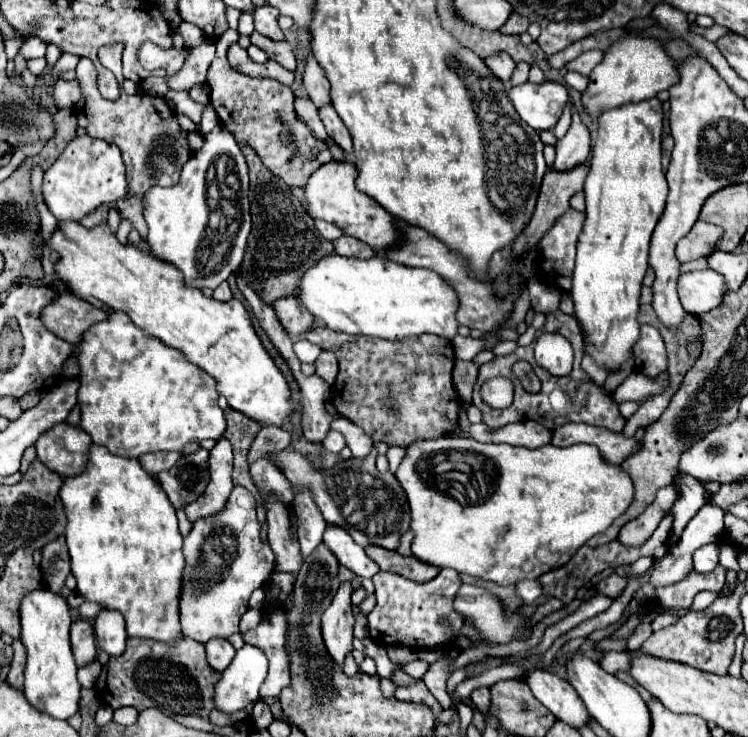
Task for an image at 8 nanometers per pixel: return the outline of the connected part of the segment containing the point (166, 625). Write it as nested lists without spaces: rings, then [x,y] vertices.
[[[91,444],[89,460],[81,474],[63,478],[59,498],[65,508],[65,538],[71,554],[71,568],[77,578],[77,590],[85,600],[101,602],[107,610],[117,610],[127,622],[127,634],[161,642],[175,642],[179,632],[179,582],[185,566],[181,554],[183,536],[177,528],[175,508],[159,482],[147,474],[135,458],[111,454],[99,444]]]

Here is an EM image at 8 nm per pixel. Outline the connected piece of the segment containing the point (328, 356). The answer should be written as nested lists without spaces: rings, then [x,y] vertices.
[[[321,352],[321,356],[317,358],[315,362],[315,368],[317,368],[317,374],[331,386],[337,378],[337,358],[335,354],[331,352]]]

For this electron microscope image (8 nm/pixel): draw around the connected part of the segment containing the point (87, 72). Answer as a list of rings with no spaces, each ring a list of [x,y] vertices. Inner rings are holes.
[[[81,58],[75,74],[77,74],[75,80],[81,86],[81,99],[76,103],[79,108],[79,112],[77,112],[79,126],[83,126],[91,138],[101,138],[101,140],[107,140],[113,144],[121,144],[123,162],[127,166],[127,182],[129,182],[129,190],[131,190],[131,198],[112,202],[107,205],[108,208],[106,208],[106,204],[101,205],[95,214],[85,216],[81,220],[81,224],[88,229],[93,229],[101,223],[107,222],[109,208],[114,208],[123,220],[129,220],[133,224],[133,228],[145,238],[147,224],[143,218],[143,198],[151,186],[159,184],[161,176],[171,176],[173,178],[171,186],[177,184],[183,162],[187,162],[191,158],[187,132],[179,126],[177,112],[163,98],[149,96],[149,94],[127,96],[125,92],[121,92],[121,96],[117,100],[113,100],[113,102],[105,100],[97,90],[97,72],[89,58]]]

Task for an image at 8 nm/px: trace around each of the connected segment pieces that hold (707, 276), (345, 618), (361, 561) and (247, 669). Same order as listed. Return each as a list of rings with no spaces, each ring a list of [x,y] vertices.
[[[697,270],[679,276],[679,300],[689,314],[705,314],[721,306],[727,292],[727,282],[715,270]]]
[[[343,582],[321,618],[323,644],[327,648],[327,654],[339,666],[343,666],[345,656],[353,650],[353,626],[355,618],[351,606],[351,584]]]
[[[327,526],[323,542],[339,558],[339,562],[357,576],[373,578],[379,572],[379,566],[365,554],[365,550],[359,544],[353,542],[353,538],[347,532],[339,530],[339,526]]]
[[[243,646],[215,684],[215,708],[231,714],[257,702],[259,686],[267,676],[267,658],[255,646]]]

